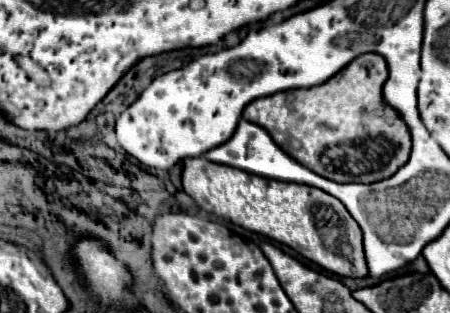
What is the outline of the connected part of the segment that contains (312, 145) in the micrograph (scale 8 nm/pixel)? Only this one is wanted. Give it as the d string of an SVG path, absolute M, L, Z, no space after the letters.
M363 54L347 64L327 82L309 90L287 90L273 96L253 100L243 118L269 132L273 142L299 164L307 166L315 174L333 182L379 182L393 176L407 160L411 152L411 134L401 116L383 102L383 84L387 76L387 64L379 54Z

